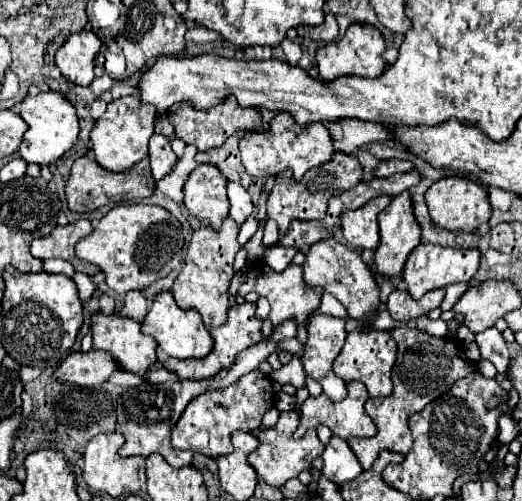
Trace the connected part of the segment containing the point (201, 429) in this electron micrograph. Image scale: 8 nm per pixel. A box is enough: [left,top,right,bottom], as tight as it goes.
[171,370,275,458]

